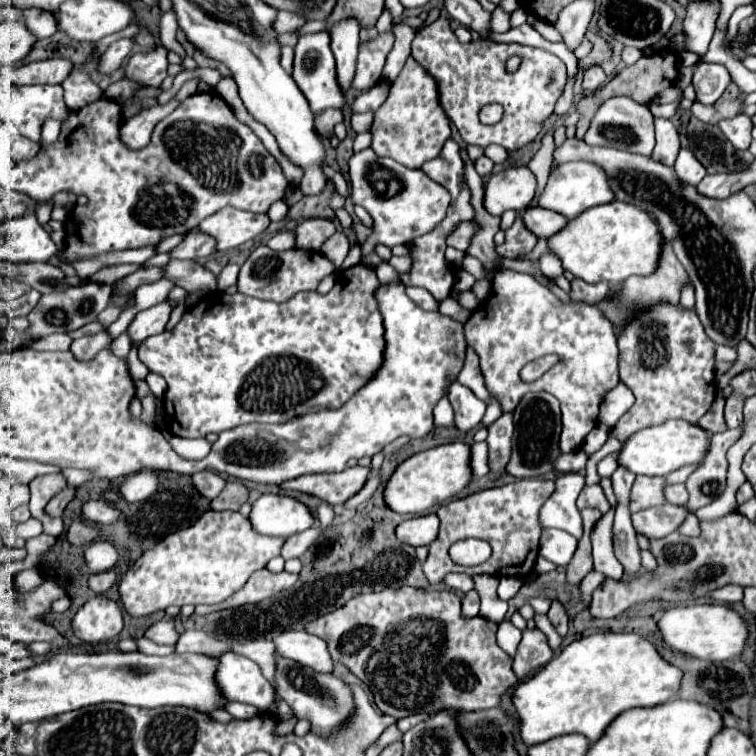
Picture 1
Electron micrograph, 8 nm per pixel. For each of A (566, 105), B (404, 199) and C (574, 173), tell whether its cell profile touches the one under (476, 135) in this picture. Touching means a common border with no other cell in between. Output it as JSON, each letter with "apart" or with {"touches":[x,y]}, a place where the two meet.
{"A":{"touches":[559,96]},"B":"apart","C":"apart"}

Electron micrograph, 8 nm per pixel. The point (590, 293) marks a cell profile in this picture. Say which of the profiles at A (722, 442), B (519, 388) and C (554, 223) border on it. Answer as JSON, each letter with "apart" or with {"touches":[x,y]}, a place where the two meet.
{"A":"apart","B":{"touches":[583,302]},"C":"apart"}

